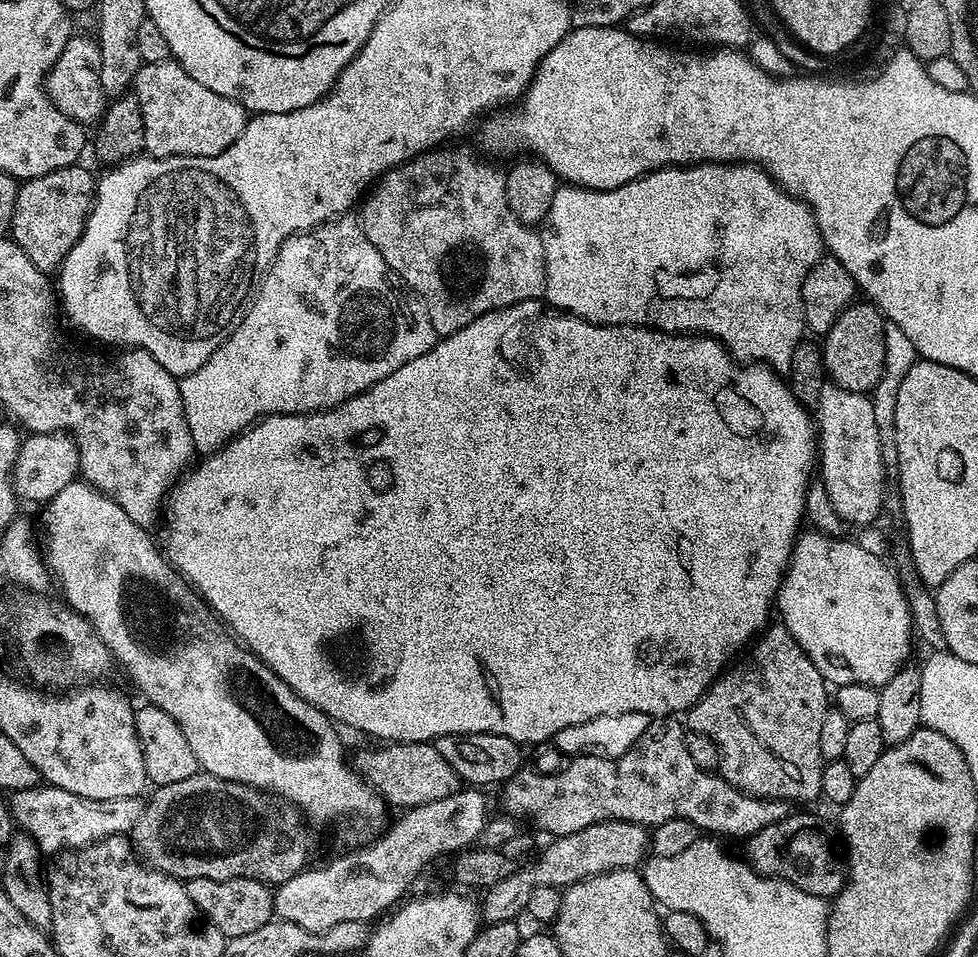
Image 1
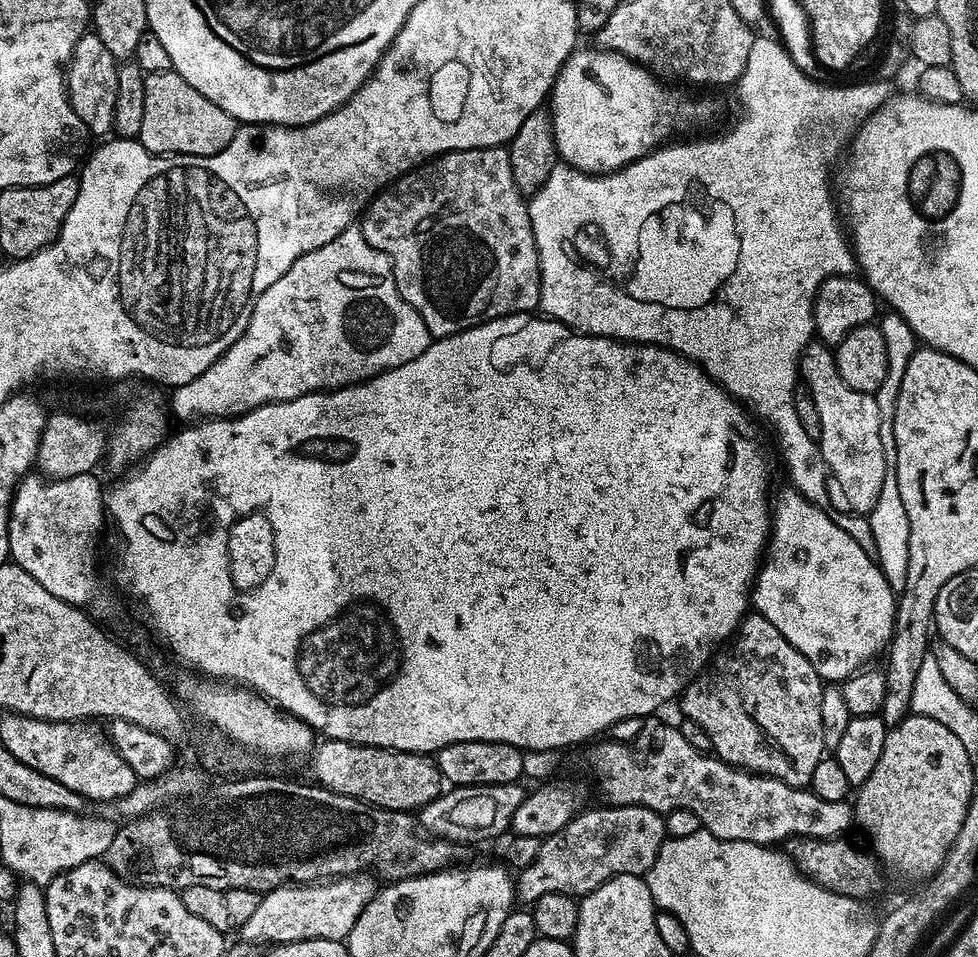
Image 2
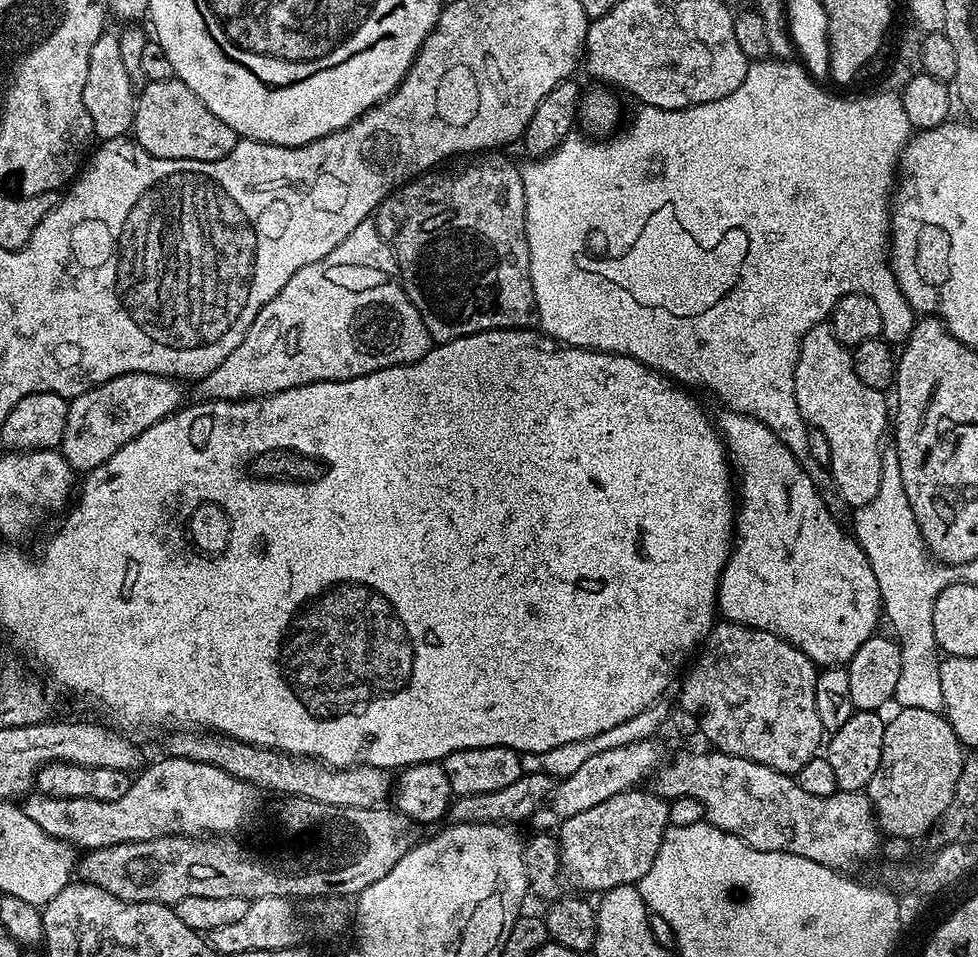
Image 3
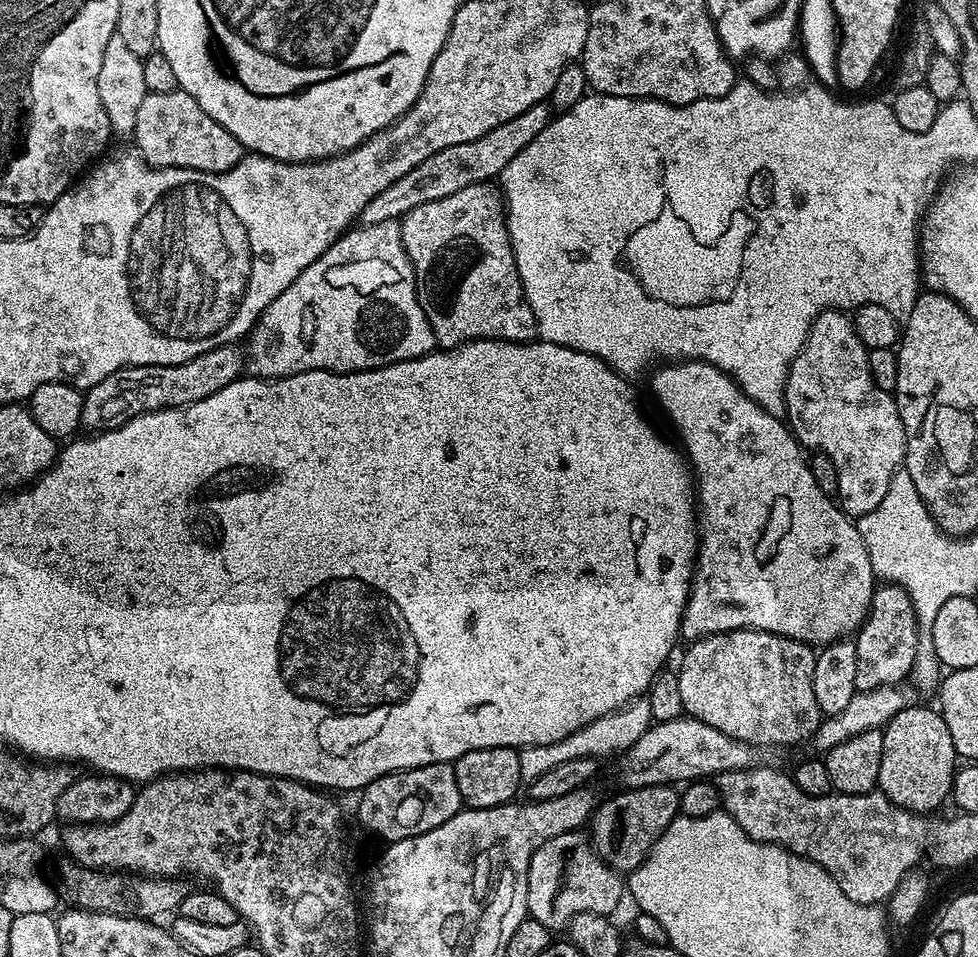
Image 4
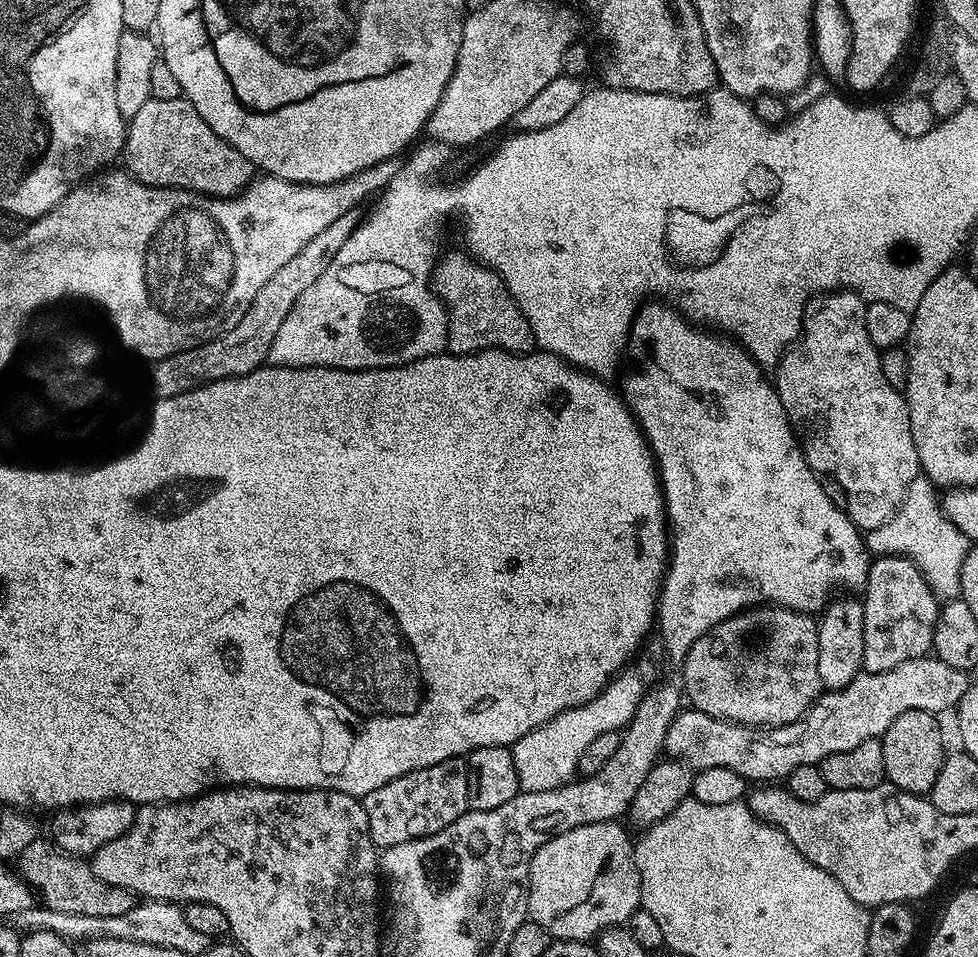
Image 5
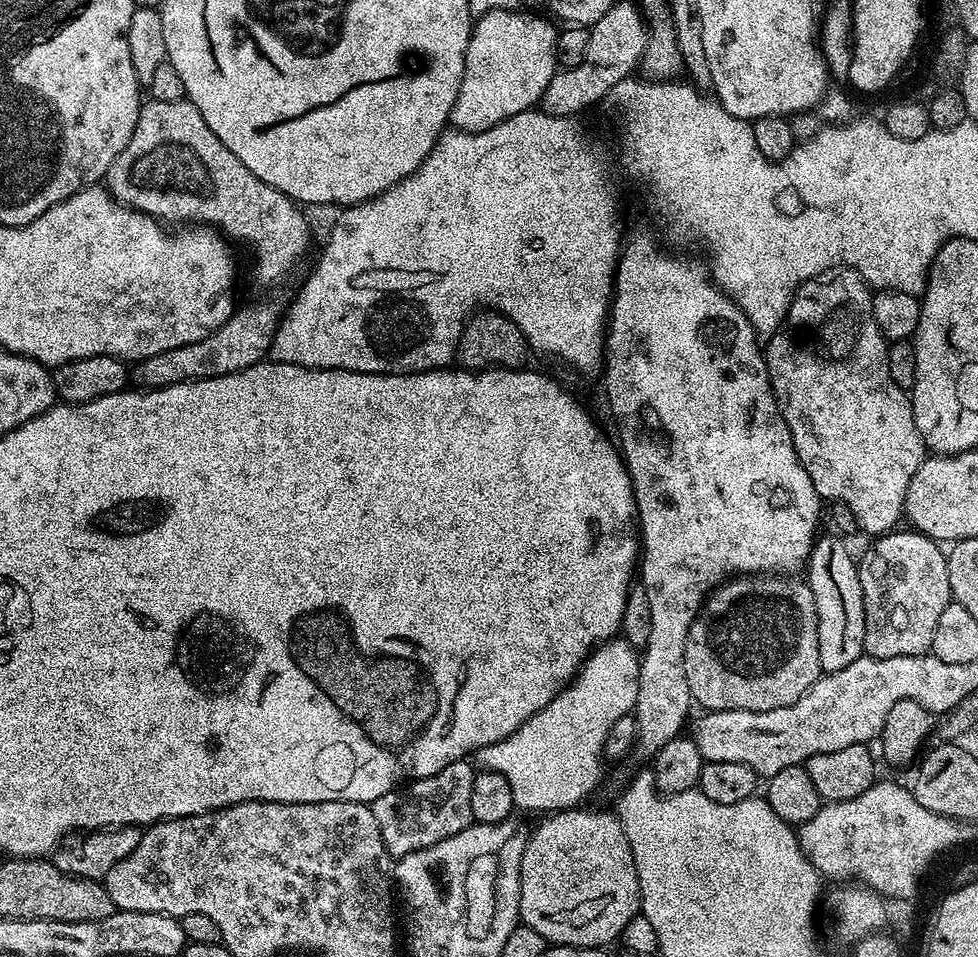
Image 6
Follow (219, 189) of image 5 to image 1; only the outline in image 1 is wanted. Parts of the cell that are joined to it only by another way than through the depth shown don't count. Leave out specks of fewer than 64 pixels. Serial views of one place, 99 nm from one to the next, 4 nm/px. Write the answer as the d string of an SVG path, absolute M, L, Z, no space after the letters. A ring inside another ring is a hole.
M175 59L141 63L134 95L142 110L144 152L149 156L217 156L240 137L250 119L238 101L206 90Z

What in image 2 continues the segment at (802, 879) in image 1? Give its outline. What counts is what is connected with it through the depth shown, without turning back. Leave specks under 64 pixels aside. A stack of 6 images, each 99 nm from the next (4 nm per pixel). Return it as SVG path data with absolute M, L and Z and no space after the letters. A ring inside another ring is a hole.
M793 836L787 841L786 851L789 858L796 863L798 871L804 873L808 879L815 880L831 892L848 896L857 902L864 902L867 896L874 895L880 888L882 864L871 851L863 852L846 841L844 838L819 840L809 836Z

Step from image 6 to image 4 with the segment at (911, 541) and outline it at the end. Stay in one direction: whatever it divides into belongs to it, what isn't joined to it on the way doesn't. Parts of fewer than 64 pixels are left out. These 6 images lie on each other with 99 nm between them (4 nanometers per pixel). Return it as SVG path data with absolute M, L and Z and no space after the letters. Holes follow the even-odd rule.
M881 583L872 594L868 617L854 636L858 654L858 671L854 677L857 692L869 692L907 681L912 674L919 633L914 606L906 590L902 590L897 584Z

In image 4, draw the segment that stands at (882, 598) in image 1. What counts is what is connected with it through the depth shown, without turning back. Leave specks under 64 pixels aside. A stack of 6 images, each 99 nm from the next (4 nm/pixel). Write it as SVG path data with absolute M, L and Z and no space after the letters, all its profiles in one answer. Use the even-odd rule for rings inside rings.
M681 360L668 362L657 368L660 369L652 376L652 392L656 395L661 410L668 415L669 422L676 427L683 455L698 481L698 547L692 569L692 583L688 589L688 601L684 607L684 616L680 619L681 637L691 642L702 636L733 632L739 628L757 628L813 646L833 644L836 640L851 637L868 617L872 594L878 587L878 581L872 572L870 554L866 554L866 542L862 542L862 534L856 529L848 513L833 497L831 500L824 493L823 486L816 481L811 466L804 461L804 452L800 449L801 441L781 417L772 416L765 408L758 406L758 402L750 399L727 374L713 364L707 364L705 360Z

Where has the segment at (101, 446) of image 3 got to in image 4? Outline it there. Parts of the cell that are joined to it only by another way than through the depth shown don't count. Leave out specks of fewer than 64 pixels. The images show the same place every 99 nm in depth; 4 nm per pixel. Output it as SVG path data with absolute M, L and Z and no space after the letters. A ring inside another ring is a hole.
M224 344L174 366L128 366L118 370L84 392L80 423L92 434L109 432L147 412L184 408L188 404L202 402L202 398L210 398L210 394L222 390L222 386L234 382L241 375L246 356L238 349L236 344Z

